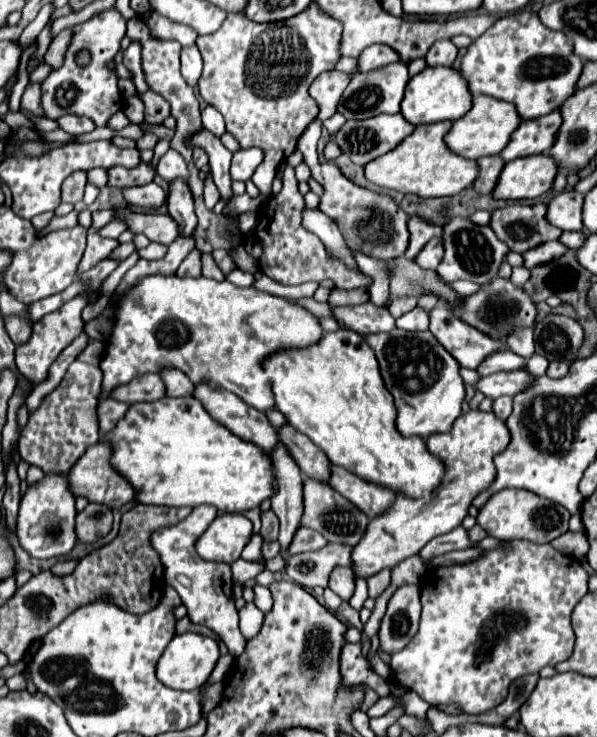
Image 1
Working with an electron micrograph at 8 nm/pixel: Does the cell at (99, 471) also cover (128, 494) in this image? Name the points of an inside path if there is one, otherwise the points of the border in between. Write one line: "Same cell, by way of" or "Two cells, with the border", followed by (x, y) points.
Same cell, by way of (117, 479)

